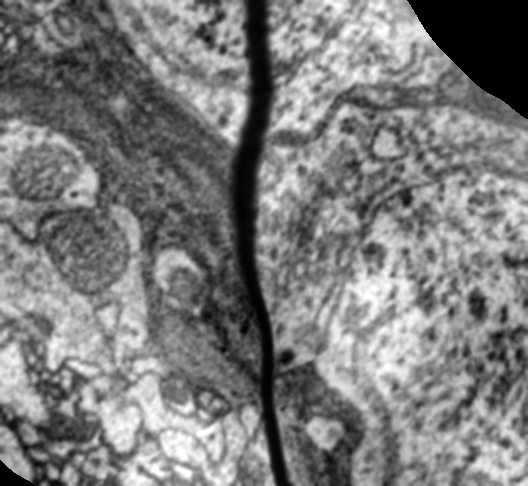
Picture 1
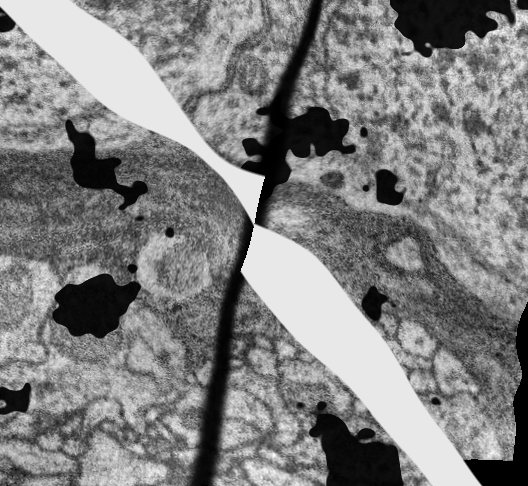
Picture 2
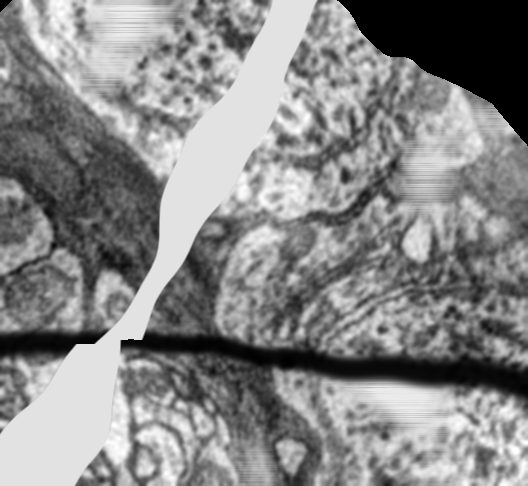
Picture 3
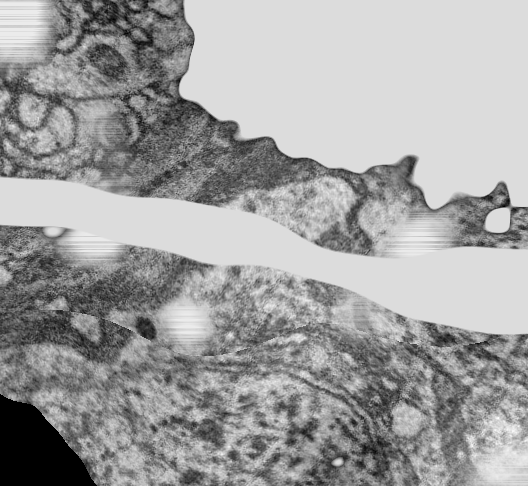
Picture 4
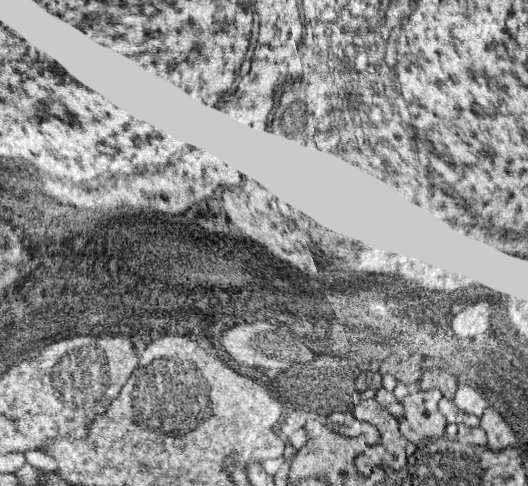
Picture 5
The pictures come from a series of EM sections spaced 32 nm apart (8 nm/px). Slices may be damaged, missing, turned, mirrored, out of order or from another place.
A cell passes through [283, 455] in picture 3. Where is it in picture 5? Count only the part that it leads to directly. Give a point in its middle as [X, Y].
[473, 320]

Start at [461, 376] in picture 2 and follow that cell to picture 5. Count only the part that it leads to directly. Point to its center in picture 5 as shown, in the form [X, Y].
[500, 436]

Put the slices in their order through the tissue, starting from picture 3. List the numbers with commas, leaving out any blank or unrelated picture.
3, 4, 2, 1, 5

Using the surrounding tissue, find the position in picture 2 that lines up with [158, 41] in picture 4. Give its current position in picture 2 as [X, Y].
[143, 395]

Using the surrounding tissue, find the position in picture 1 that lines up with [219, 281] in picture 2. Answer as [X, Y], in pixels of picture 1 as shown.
[204, 314]

